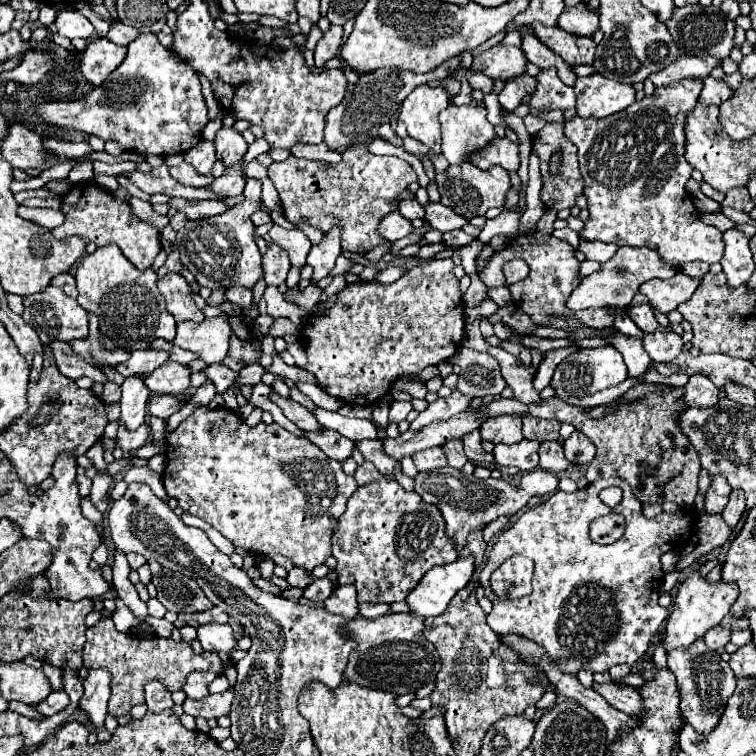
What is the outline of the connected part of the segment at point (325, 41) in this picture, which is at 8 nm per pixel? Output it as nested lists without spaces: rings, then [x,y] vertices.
[[[330,25],[330,29],[328,29],[328,31],[324,33],[324,37],[318,41],[316,51],[314,51],[316,67],[322,67],[328,59],[334,59],[334,57],[336,57],[336,51],[338,51],[338,47],[340,47],[342,35],[344,35],[344,27],[340,27],[340,25]]]

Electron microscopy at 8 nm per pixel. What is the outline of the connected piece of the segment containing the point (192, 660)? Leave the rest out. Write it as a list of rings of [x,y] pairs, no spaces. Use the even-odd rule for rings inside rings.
[[[102,617],[94,627],[86,629],[86,645],[84,645],[84,667],[86,669],[106,669],[112,675],[112,697],[108,701],[108,713],[114,717],[122,717],[130,713],[134,705],[144,703],[144,685],[152,679],[164,683],[168,691],[180,691],[186,683],[186,677],[192,671],[214,671],[222,675],[226,665],[218,653],[204,651],[194,653],[190,643],[172,641],[160,635],[150,635],[152,639],[144,639],[138,633],[120,633],[114,627],[112,617]]]

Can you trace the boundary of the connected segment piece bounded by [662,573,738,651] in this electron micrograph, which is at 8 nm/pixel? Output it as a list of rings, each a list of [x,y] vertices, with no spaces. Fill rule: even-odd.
[[[692,573],[688,579],[680,583],[678,593],[674,597],[672,613],[666,619],[666,627],[664,627],[664,641],[662,641],[664,649],[670,651],[676,647],[690,647],[696,639],[704,637],[706,631],[720,625],[720,621],[728,615],[736,599],[738,599],[736,585],[722,583],[722,581],[706,583],[706,579],[702,579],[698,573]]]

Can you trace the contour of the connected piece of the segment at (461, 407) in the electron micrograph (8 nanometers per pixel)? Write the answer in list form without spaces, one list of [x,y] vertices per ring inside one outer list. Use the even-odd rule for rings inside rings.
[[[454,391],[450,397],[446,399],[436,399],[434,403],[430,403],[422,413],[418,413],[418,417],[410,423],[410,431],[420,431],[426,425],[430,425],[432,421],[448,421],[450,417],[462,413],[468,409],[472,397],[464,397],[460,391]]]

